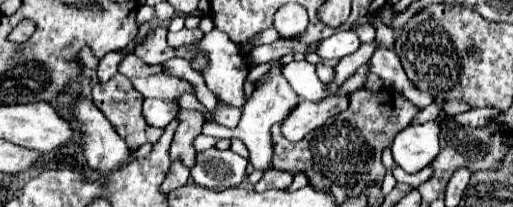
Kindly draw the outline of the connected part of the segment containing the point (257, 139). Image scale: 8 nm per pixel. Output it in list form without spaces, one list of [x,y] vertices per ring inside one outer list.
[[[275,64],[271,68],[271,78],[263,84],[263,86],[257,86],[253,96],[245,102],[243,106],[243,116],[241,116],[241,122],[239,126],[234,129],[228,129],[222,125],[207,122],[204,123],[202,133],[207,136],[215,137],[216,139],[231,139],[239,138],[247,150],[249,150],[249,162],[253,164],[255,170],[261,170],[265,172],[267,168],[271,168],[271,156],[273,156],[273,142],[271,142],[271,126],[277,122],[277,120],[285,120],[287,114],[295,108],[295,104],[299,102],[299,96],[291,90],[291,86],[287,84],[287,80],[279,74],[279,68],[281,64]]]

